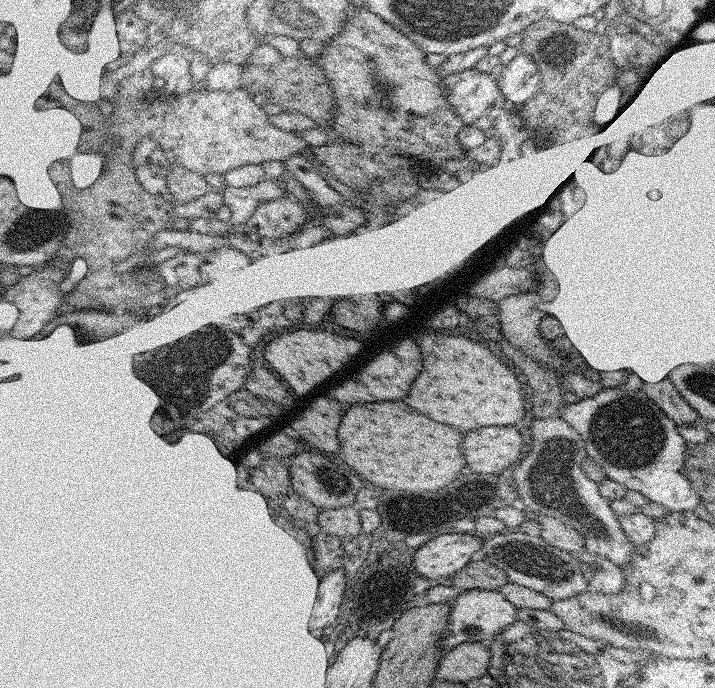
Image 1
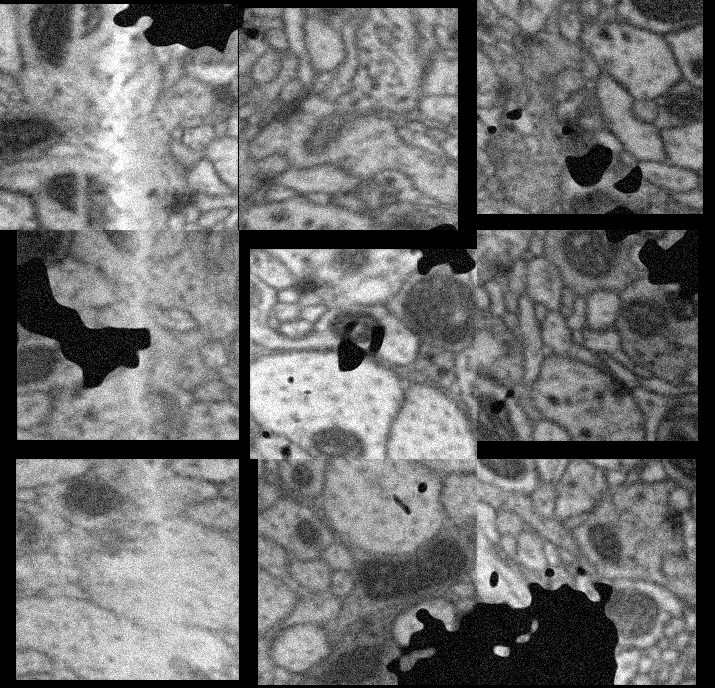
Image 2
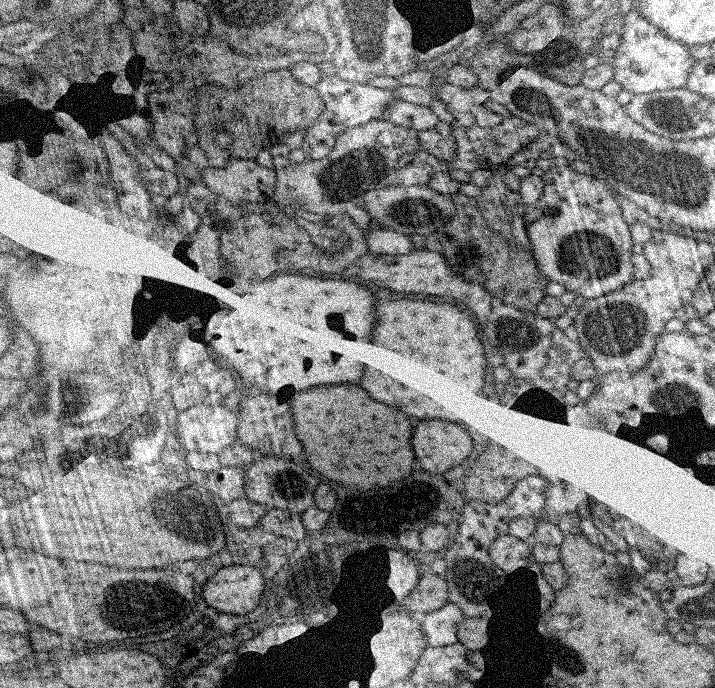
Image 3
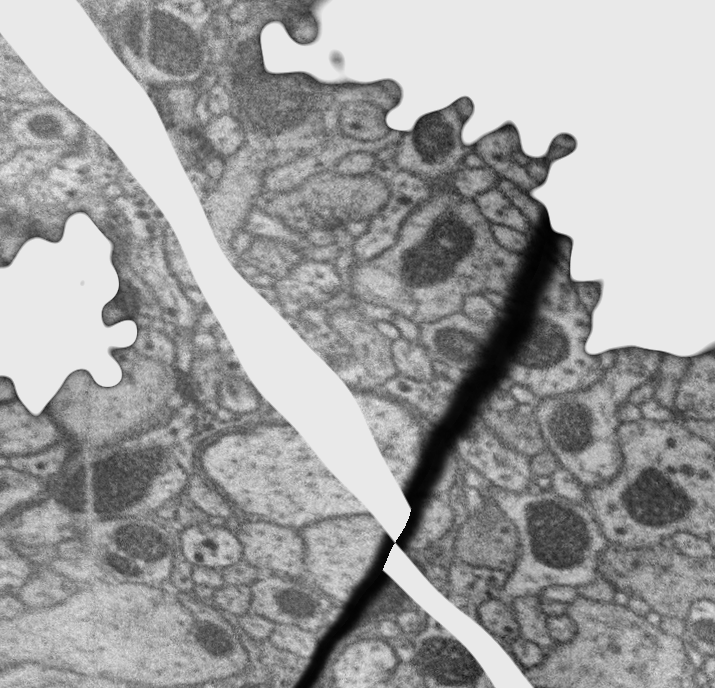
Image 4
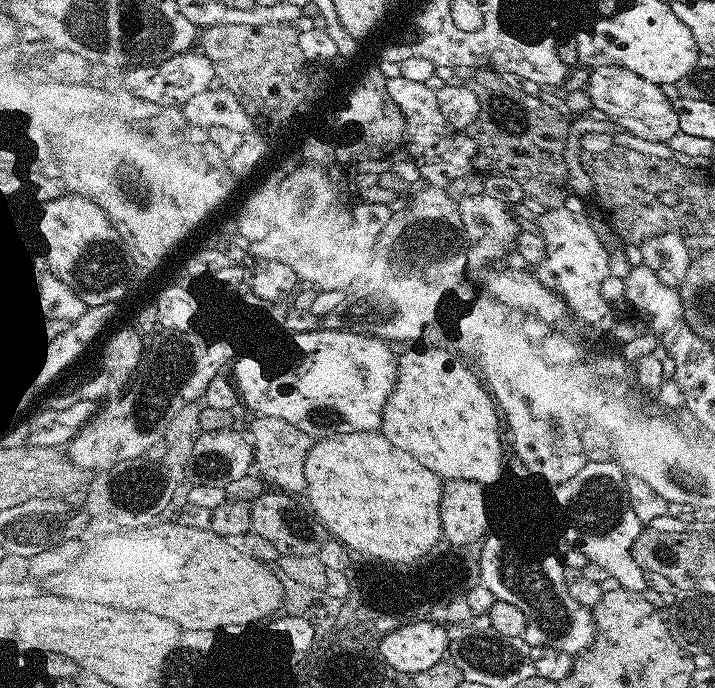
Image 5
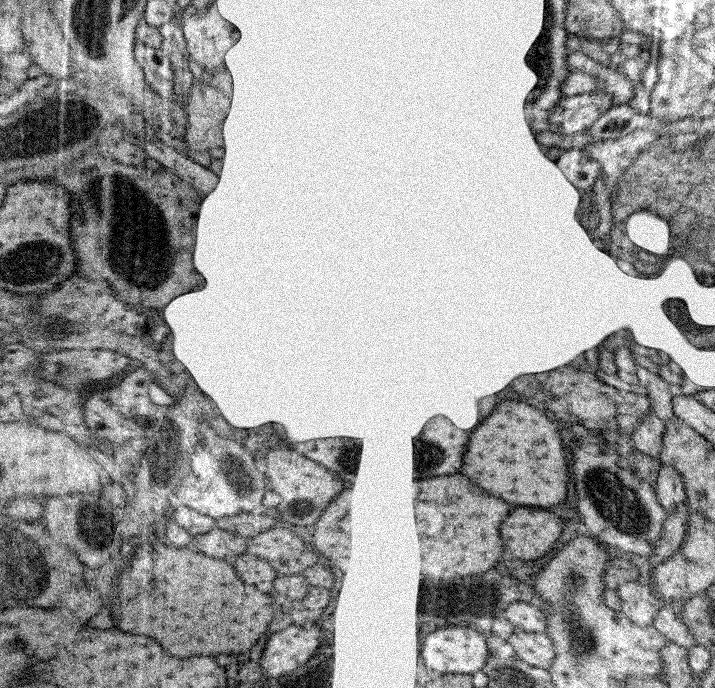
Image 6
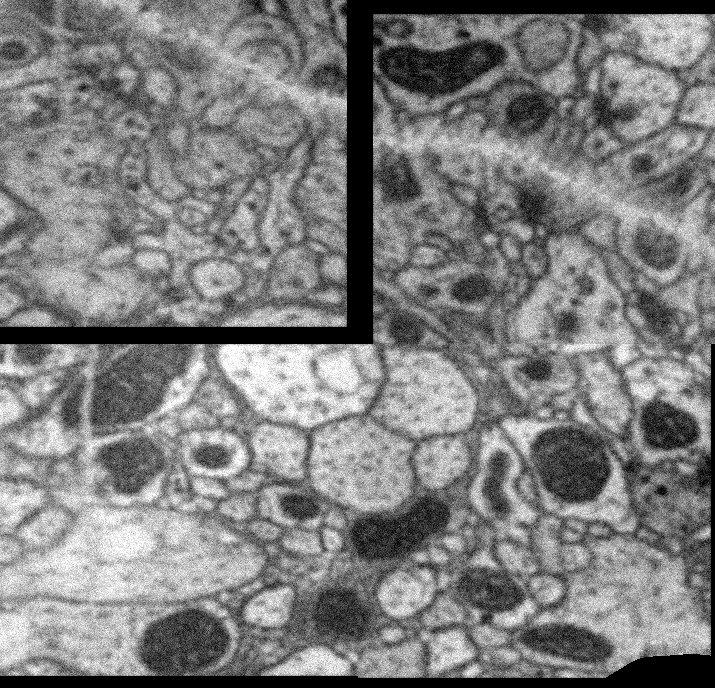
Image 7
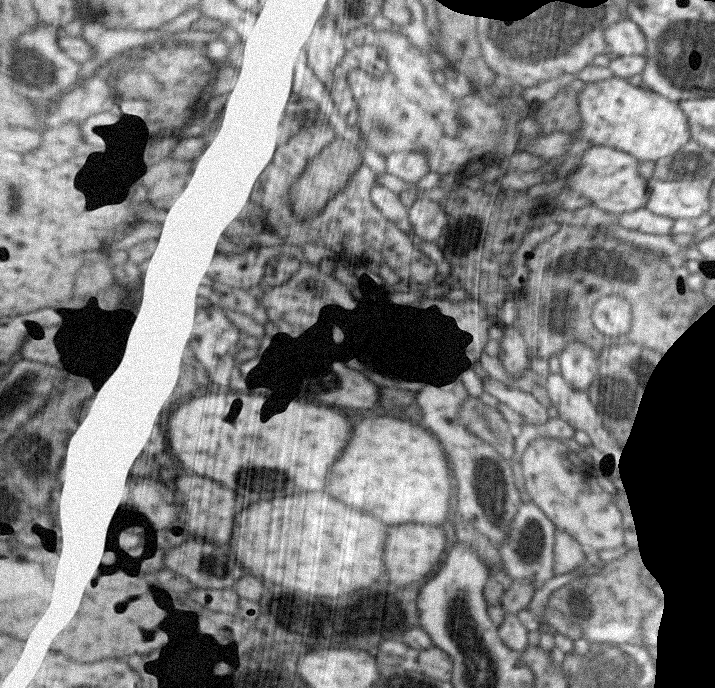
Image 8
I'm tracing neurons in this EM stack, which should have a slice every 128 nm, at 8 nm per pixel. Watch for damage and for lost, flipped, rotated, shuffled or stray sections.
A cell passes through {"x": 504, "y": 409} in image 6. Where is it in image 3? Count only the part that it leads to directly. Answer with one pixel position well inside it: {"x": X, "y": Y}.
{"x": 424, "y": 351}

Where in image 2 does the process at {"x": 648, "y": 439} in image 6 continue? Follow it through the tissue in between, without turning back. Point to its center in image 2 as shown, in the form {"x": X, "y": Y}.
{"x": 528, "y": 330}

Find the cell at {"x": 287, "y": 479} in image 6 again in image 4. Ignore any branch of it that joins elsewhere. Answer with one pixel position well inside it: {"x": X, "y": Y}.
{"x": 272, "y": 546}

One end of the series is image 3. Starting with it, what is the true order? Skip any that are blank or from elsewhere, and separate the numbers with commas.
3, 4, 7, 1, 5, 8, 2, 6

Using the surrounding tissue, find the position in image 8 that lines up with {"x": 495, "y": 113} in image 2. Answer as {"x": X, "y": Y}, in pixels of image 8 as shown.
{"x": 462, "y": 189}

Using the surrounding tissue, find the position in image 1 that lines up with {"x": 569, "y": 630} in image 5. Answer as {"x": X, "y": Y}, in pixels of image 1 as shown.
{"x": 625, "y": 558}

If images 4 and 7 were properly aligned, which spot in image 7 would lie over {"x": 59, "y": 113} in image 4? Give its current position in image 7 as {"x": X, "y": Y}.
{"x": 29, "y": 34}

